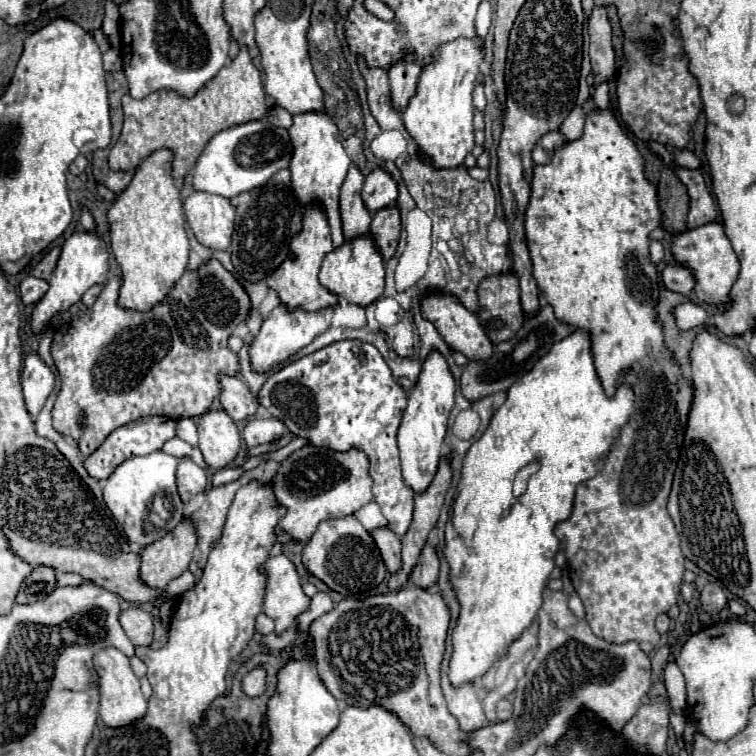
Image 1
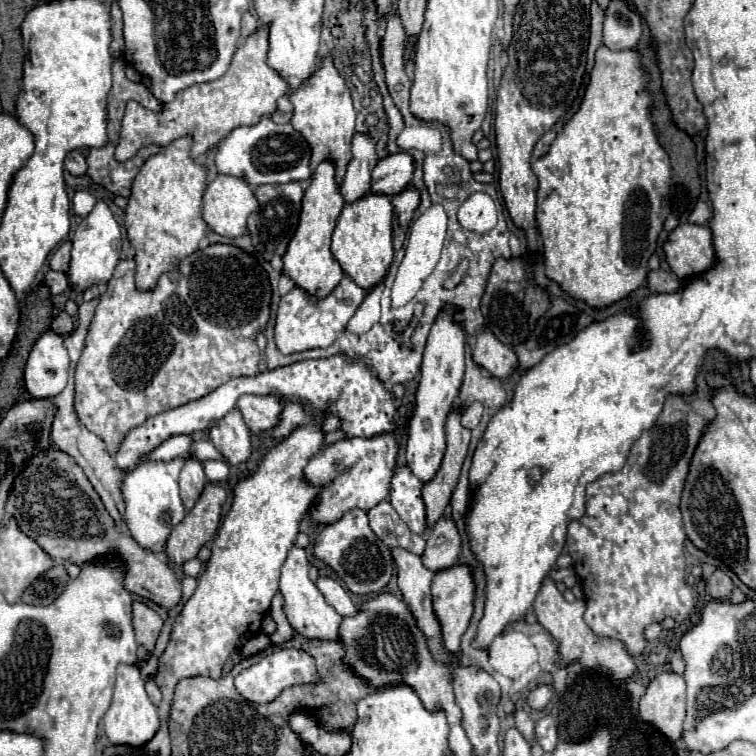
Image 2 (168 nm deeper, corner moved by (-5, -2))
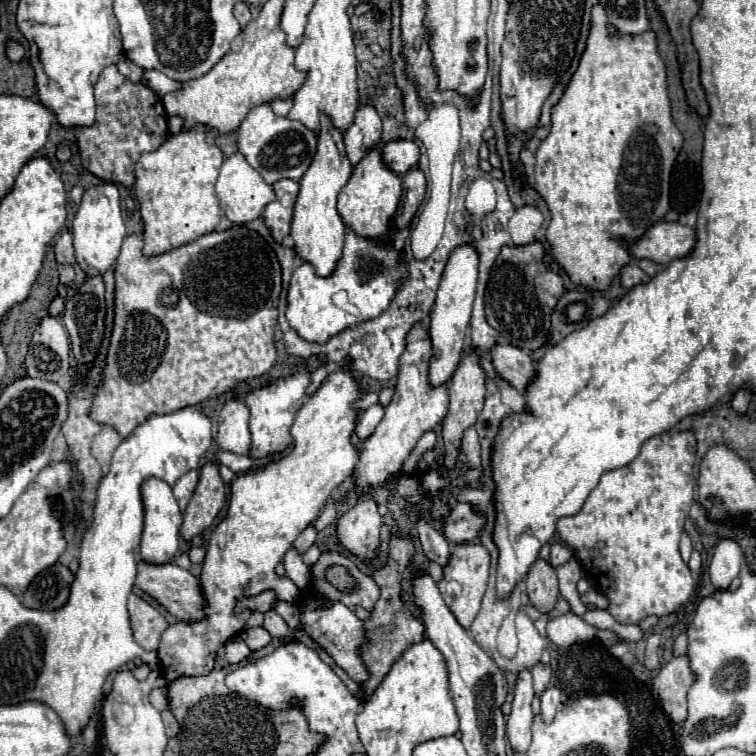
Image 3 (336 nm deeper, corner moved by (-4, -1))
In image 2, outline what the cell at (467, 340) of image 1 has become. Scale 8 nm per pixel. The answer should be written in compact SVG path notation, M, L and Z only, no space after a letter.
M484 331L484 335L478 337L474 349L472 349L472 359L476 365L484 367L492 377L496 379L506 379L512 375L514 365L516 365L516 355L512 349L504 347L490 331Z

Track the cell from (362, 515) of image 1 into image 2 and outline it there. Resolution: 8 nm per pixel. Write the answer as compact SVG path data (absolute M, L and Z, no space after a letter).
M382 501L376 507L372 507L368 511L368 521L376 537L384 541L388 547L404 547L416 555L422 555L426 547L424 537L414 535L388 501Z

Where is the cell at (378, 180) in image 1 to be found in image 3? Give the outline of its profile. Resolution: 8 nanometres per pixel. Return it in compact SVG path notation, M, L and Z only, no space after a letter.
M393 140L387 146L383 146L383 158L393 172L405 174L407 170L417 166L419 146L413 140Z

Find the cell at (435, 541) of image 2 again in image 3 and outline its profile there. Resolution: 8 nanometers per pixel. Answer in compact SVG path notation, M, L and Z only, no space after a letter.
M459 502L453 506L451 514L445 518L445 536L453 544L475 542L485 526L485 516L477 512L471 504Z

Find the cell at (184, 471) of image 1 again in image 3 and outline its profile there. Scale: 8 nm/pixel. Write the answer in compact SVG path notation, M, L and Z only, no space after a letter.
M191 470L191 472L183 474L183 476L175 482L175 486L173 486L173 494L175 494L177 502L179 502L181 512L187 508L191 496L193 496L193 490L195 490L195 486L197 486L197 482L199 482L199 474L197 474L197 470Z

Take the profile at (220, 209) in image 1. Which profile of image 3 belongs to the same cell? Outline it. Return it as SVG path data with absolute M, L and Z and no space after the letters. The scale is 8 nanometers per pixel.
M235 152L233 156L229 156L219 172L219 180L217 180L217 198L221 202L221 208L225 212L225 216L235 222L235 224L245 224L249 220L255 220L263 214L263 208L275 200L275 192L273 186L267 184L263 180L263 176L259 176L259 172L255 172L255 168L251 168L245 160L245 156L241 152Z

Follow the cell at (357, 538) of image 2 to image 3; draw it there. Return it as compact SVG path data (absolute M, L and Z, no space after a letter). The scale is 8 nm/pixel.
M361 498L347 514L339 518L337 534L341 544L359 558L371 558L379 548L381 514L373 498Z

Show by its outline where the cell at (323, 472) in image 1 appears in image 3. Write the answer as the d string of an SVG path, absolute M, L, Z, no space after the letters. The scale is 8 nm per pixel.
M415 322L407 334L407 346L399 362L399 376L391 404L385 408L385 416L377 426L375 434L369 440L363 440L359 446L359 464L355 470L355 482L359 490L377 488L383 480L401 472L403 462L409 452L415 448L417 440L433 430L447 414L449 394L447 382L433 386L429 382L429 360L431 360L431 342L423 322Z

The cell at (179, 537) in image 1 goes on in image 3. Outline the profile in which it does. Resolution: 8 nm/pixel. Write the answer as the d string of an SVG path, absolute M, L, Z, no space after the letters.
M207 462L199 470L199 484L193 492L193 498L183 514L181 536L191 540L201 534L211 522L217 518L221 508L225 506L225 484L219 476L217 462Z

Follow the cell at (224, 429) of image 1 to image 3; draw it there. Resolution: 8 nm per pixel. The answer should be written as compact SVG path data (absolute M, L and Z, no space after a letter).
M231 398L221 408L217 418L217 446L219 450L249 454L249 408L245 406L243 398Z

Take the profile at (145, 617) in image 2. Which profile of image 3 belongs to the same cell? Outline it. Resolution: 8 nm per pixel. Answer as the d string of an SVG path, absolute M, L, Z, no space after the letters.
M137 594L129 596L129 616L135 642L145 650L157 650L161 634L167 630L167 620Z

